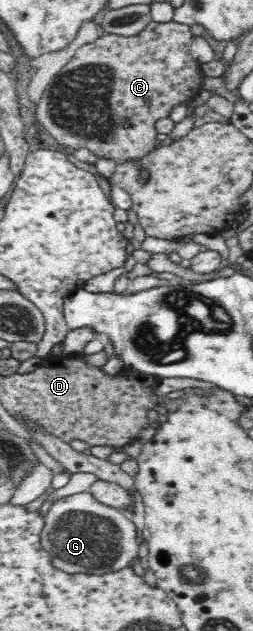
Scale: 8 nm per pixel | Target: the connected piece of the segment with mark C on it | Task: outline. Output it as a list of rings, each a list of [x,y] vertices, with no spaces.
[[[152,20],[135,36],[122,37],[106,33],[93,44],[80,46],[74,58],[52,78],[51,84],[36,103],[38,122],[50,132],[54,140],[75,152],[87,148],[99,158],[112,159],[117,164],[142,159],[160,148],[156,141],[154,122],[166,118],[176,104],[186,105],[191,97],[202,90],[204,74],[200,63],[189,52],[194,37],[191,27],[186,24],[174,20],[166,23]]]

